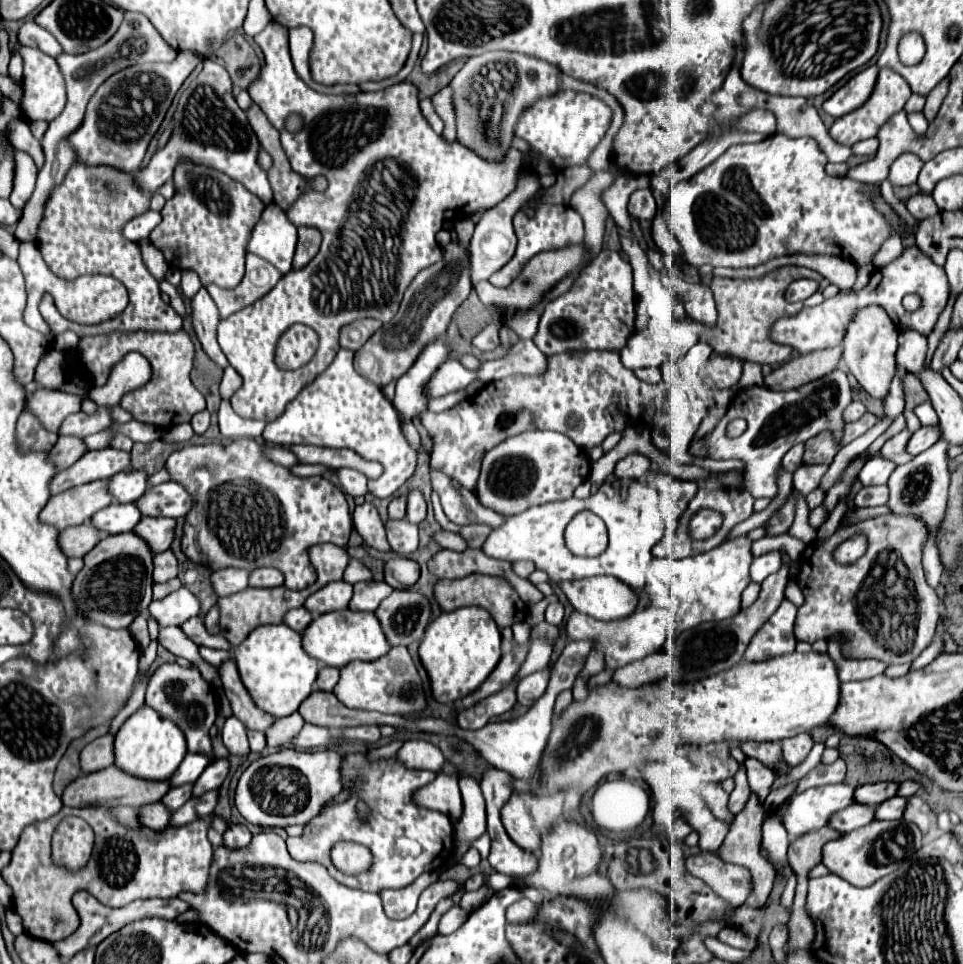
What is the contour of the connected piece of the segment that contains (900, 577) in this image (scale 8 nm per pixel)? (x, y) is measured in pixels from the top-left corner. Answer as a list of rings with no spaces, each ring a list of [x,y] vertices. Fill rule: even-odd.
[[[889,513],[883,517],[847,525],[825,541],[811,541],[801,555],[801,573],[797,585],[805,595],[805,605],[799,607],[797,613],[795,637],[813,643],[821,637],[827,639],[831,633],[843,633],[851,641],[847,647],[847,653],[851,657],[875,657],[885,661],[887,665],[911,663],[913,659],[917,659],[919,653],[933,641],[941,603],[937,593],[925,583],[921,567],[921,551],[927,537],[929,527],[925,527],[925,523],[921,523],[921,519],[917,519],[915,515]],[[853,535],[865,535],[869,539],[867,553],[853,565],[841,565],[835,561],[833,551]]]

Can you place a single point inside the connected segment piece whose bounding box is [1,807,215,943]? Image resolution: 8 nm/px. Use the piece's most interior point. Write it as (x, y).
(127, 863)

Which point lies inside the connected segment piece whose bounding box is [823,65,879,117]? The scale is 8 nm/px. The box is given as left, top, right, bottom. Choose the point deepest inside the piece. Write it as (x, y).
(856, 91)

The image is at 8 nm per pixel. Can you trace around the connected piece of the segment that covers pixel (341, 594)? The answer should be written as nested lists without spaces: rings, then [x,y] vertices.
[[[335,581],[319,589],[317,593],[309,595],[305,601],[305,609],[313,613],[313,617],[337,611],[337,609],[347,609],[349,601],[353,597],[353,585],[347,581]]]

